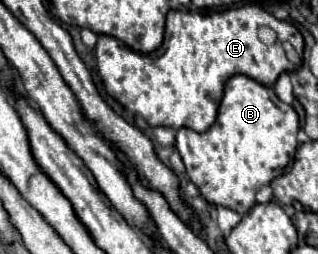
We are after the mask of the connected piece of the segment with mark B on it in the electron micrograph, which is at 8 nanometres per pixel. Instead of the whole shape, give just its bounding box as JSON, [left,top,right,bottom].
[175,74,299,214]

